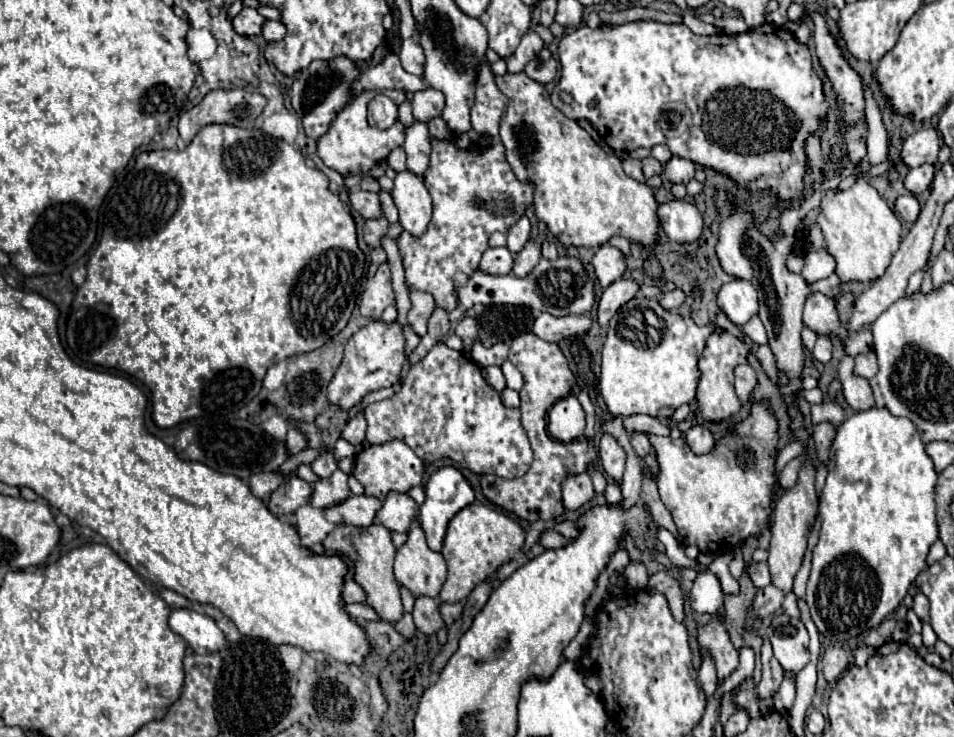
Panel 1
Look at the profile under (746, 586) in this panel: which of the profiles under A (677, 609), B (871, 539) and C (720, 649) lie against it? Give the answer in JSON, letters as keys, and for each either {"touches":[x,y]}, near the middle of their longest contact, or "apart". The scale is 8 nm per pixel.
{"A":"apart","B":"apart","C":{"touches":[729,636]}}

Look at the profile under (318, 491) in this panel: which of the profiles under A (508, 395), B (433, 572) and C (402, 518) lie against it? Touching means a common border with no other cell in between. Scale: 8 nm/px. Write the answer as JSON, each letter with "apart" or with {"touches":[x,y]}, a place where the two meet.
{"A":"apart","B":"apart","C":"apart"}

